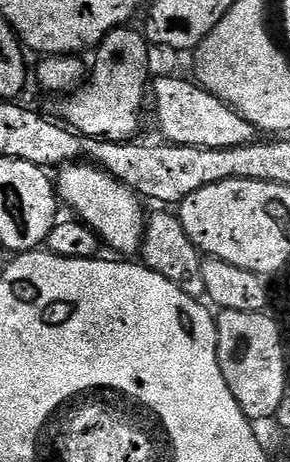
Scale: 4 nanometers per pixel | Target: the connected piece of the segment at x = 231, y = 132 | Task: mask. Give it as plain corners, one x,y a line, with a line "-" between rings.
190,77
154,79
153,102
154,98
155,118
164,143
189,148
237,148
256,141
256,128
245,116

